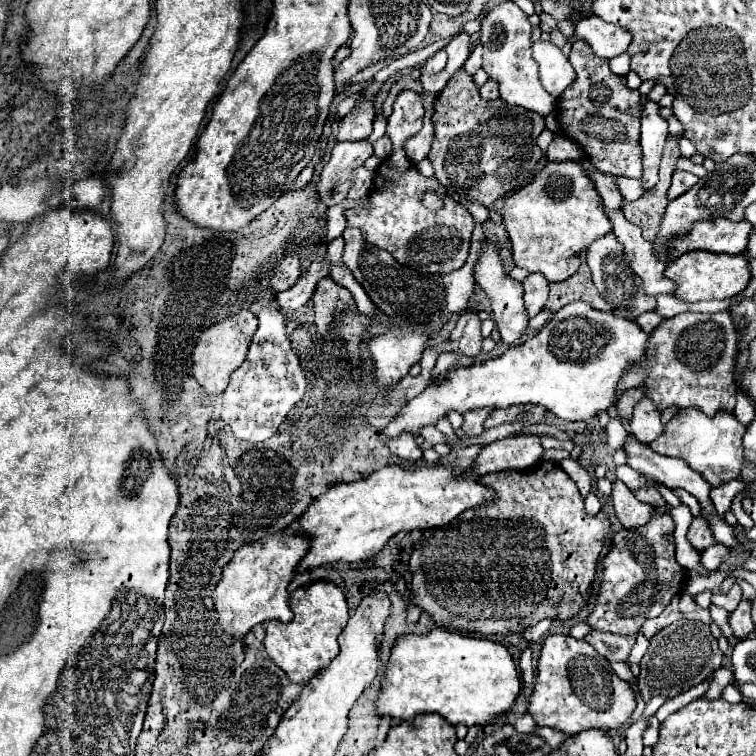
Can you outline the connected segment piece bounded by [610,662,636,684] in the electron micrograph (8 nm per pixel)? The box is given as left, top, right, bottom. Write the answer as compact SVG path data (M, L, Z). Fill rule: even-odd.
M611 662L610 666L612 670L618 677L622 680L630 683L636 682L636 678L634 677L630 667L625 662Z

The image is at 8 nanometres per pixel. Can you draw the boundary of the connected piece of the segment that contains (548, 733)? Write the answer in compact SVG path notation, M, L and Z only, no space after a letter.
M538 727L534 733L538 733L538 735L542 735L544 739L546 739L546 743L550 743L552 745L552 749L558 749L570 735L566 735L566 733L562 733L562 731L556 731L556 729L550 729L550 727Z

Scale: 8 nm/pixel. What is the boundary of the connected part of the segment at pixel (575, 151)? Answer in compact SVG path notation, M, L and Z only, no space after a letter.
M554 137L546 155L550 161L580 161L582 149L568 137Z

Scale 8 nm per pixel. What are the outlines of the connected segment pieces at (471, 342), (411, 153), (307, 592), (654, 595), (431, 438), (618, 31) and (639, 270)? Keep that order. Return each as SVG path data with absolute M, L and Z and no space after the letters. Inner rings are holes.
M476 303L472 305L472 309L476 309L476 313L470 317L470 321L466 323L464 327L464 333L458 341L450 342L446 340L436 346L438 354L449 352L453 349L460 349L464 355L468 357L474 357L480 353L480 341L482 341L482 335L480 335L480 319L478 319L478 307Z
M422 95L424 101L424 127L410 139L404 141L404 151L406 157L412 163L420 163L422 159L426 159L428 151L430 151L430 143L432 143L432 135L434 135L434 125L432 125L432 113L434 113L434 97L432 95Z
M316 581L300 587L290 595L290 609L294 617L290 623L270 621L266 625L266 651L268 657L290 677L294 683L308 683L316 671L324 669L338 655L338 635L348 621L348 605L342 589L330 581Z
M662 513L662 515L654 515L648 525L634 527L634 529L622 529L622 531L616 533L614 547L604 559L606 573L604 573L604 579L602 579L602 593L600 593L600 599L598 599L594 611L586 619L588 625L592 625L598 631L632 635L632 633L638 631L638 627L642 627L642 623L646 619L658 617L664 611L664 607L672 601L672 597L676 597L684 591L688 571L684 567L680 567L676 557L674 557L674 545L668 541L668 535L672 535L672 531L674 531L672 517Z
M424 427L424 429L422 429L422 437L424 437L424 441L428 441L430 445L446 443L446 437L444 437L436 427Z
M592 15L578 21L576 31L570 37L570 41L574 43L574 39L586 39L586 43L594 49L598 57L612 59L616 55L622 55L628 49L632 35L626 29L606 23L598 19L596 15Z
M606 211L606 215L612 219L612 231L616 239L624 245L628 263L634 269L634 273L642 279L646 295L674 295L674 283L670 283L670 279L664 279L664 263L654 255L652 243L642 237L640 227L630 223L620 211Z

